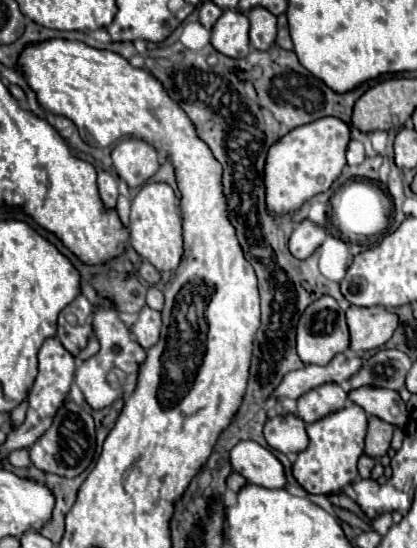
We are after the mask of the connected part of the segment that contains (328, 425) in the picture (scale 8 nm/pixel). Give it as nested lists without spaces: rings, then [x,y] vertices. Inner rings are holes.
[[[358,405],[342,407],[306,427],[310,445],[298,453],[294,461],[294,477],[298,483],[316,495],[330,495],[344,489],[344,485],[354,483],[358,479],[358,457],[364,453],[364,437],[366,437],[366,413]]]

